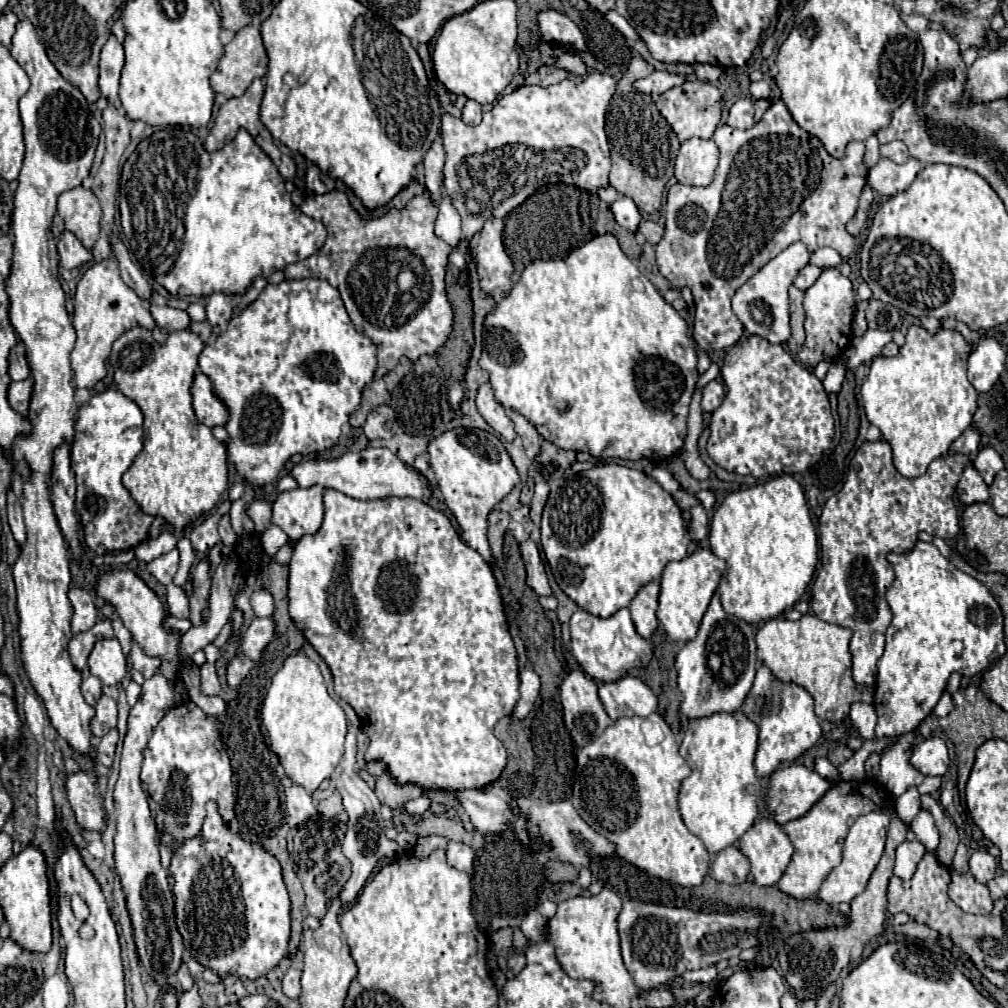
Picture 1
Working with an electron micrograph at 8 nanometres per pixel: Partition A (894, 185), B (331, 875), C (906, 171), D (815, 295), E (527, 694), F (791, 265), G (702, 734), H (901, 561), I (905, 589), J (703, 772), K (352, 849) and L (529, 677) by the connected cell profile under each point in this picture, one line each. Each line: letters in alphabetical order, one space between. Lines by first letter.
A C
B
D
E L
F
G J
H I
K

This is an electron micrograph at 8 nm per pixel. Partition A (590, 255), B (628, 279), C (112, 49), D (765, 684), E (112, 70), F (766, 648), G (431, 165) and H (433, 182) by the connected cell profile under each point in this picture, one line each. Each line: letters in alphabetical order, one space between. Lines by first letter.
A B
C E
D
F
G H

